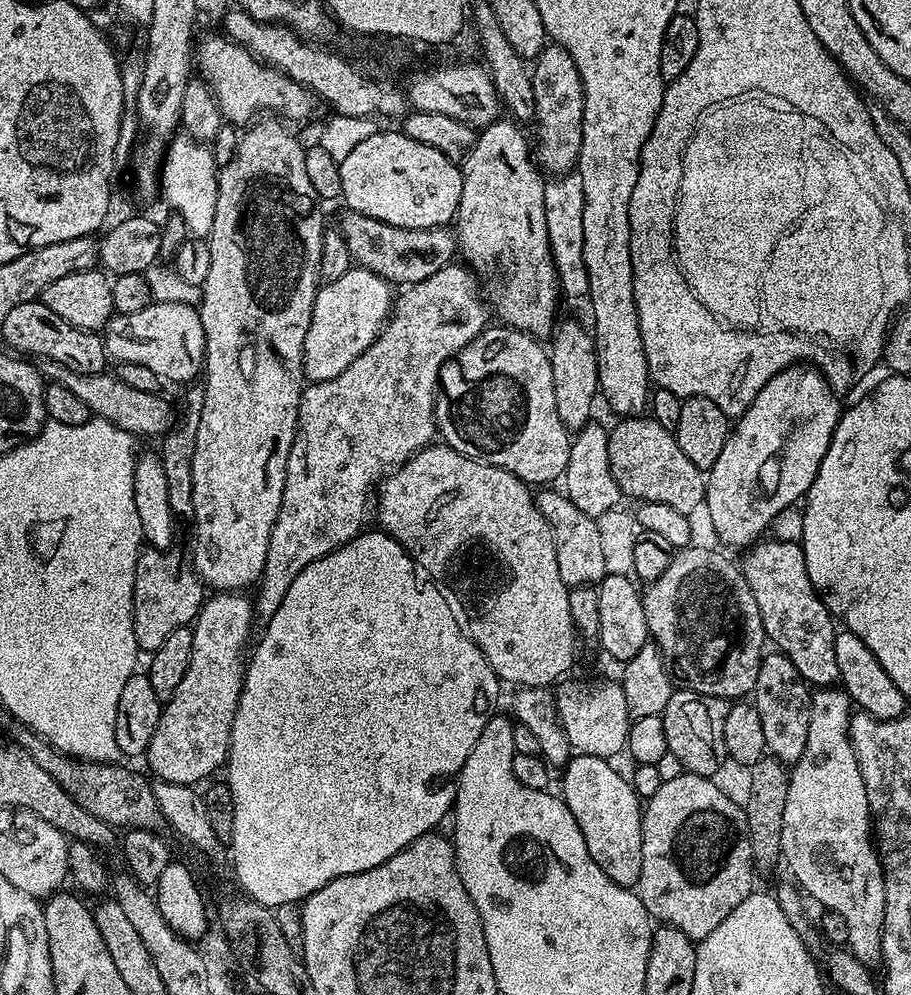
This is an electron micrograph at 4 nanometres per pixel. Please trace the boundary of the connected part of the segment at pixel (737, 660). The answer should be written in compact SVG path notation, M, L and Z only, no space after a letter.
M698 544L679 549L673 555L668 568L643 589L641 597L643 600L643 612L647 616L649 637L660 652L663 653L665 661L670 663L671 675L679 683L682 681L683 684L681 685L689 688L689 691L704 693L707 696L722 697L727 700L738 700L747 697L744 696L747 692L748 695L755 693L756 683L758 682L758 666L766 651L766 637L762 626L762 614L758 614L758 602L754 602L754 594L750 590L749 583L746 582L743 569L737 563L735 565L728 557L724 556L726 554L723 551L720 552L710 548L700 548Z

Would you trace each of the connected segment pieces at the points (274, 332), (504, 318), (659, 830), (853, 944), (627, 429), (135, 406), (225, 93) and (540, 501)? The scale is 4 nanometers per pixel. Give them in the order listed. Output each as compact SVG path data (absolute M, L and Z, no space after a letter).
M260 118L255 121L247 129L248 133L241 135L236 142L234 150L234 158L230 158L230 162L226 162L226 166L219 169L216 185L218 186L218 198L216 199L216 213L214 214L214 226L207 233L206 239L208 249L210 250L210 271L206 274L206 282L202 285L204 297L198 303L198 311L200 313L200 321L202 322L202 330L206 338L206 346L204 347L204 367L202 369L202 391L204 393L204 401L202 402L202 410L200 411L200 421L198 422L198 434L196 435L196 445L194 446L194 478L192 479L192 503L190 511L196 519L196 545L192 548L192 556L190 552L190 563L197 576L204 581L205 585L212 590L244 590L249 586L255 585L259 581L262 570L266 566L266 546L270 546L270 534L274 530L274 522L278 518L278 510L282 506L282 490L286 486L286 462L290 458L290 446L294 442L294 434L296 433L296 423L298 422L298 410L300 409L300 396L304 393L306 387L306 377L304 375L304 342L306 340L306 330L310 330L310 318L314 310L314 298L316 291L320 289L322 283L320 279L320 263L322 262L322 238L326 231L324 225L324 212L321 201L318 199L314 186L310 186L310 178L306 175L306 158L304 157L305 145L300 144L300 140L296 136L292 136L292 132L287 128L289 125L280 118Z
M497 118L492 124L479 129L474 146L464 157L462 198L454 221L456 246L459 255L464 255L462 260L465 265L471 266L477 273L488 271L492 275L486 300L495 319L497 316L501 325L517 328L531 336L548 338L558 324L556 303L562 299L562 291L557 283L555 262L547 237L546 209L543 205L546 180L534 159L529 137L527 140L519 127L523 128L515 119Z
M683 771L680 776L658 787L654 796L648 798L643 805L642 815L644 817L642 822L642 874L638 885L638 895L642 906L646 906L648 915L652 917L653 921L669 928L682 930L682 934L686 934L694 942L705 940L710 934L714 934L716 927L726 919L726 914L730 914L734 906L738 906L738 902L742 902L742 898L746 898L754 890L750 830L747 829L747 818L743 807L726 798L726 795L722 794L717 786L714 786L714 782L709 777Z
M839 687L816 688L812 692L810 734L806 734L806 750L802 750L802 758L790 768L786 810L783 811L781 857L792 871L791 879L808 896L812 895L821 904L821 909L842 914L842 918L846 918L847 947L853 955L867 966L875 966L881 963L884 871L874 843L866 782L862 782L862 770L858 768L858 758L854 758L854 746L848 737L853 715L854 705L848 693Z
M643 415L630 416L621 419L612 431L609 431L609 464L613 472L614 480L617 482L621 493L625 497L633 496L636 502L649 504L669 504L674 510L685 514L692 514L704 502L704 489L706 487L706 476L701 468L694 466L686 454L682 454L682 446L678 446L674 432L659 425L653 418L646 418Z
M40 360L38 367L40 375L44 377L45 381L58 386L66 386L66 390L72 391L77 398L82 398L82 402L86 402L93 417L131 432L137 438L143 438L143 436L160 438L165 432L172 429L174 423L172 404L168 400L163 400L163 395L146 390L134 390L132 387L126 386L126 382L122 382L116 375L109 374L107 371L98 374L78 374L66 366L62 366L62 362L53 360Z
M223 34L208 36L201 44L199 41L195 45L194 68L200 71L197 72L199 79L208 84L215 94L225 121L233 126L247 125L255 121L258 114L275 114L289 121L300 120L310 115L312 107L318 104L317 97L312 95L310 89L294 82L285 72L263 63L251 50Z
M540 490L535 493L534 499L538 510L546 518L546 522L552 527L552 537L556 543L556 557L558 558L558 574L562 574L562 582L570 588L581 586L596 586L608 575L605 555L602 554L601 535L598 534L596 518L584 514L582 510L574 506L574 502L563 491L548 492L552 490Z

